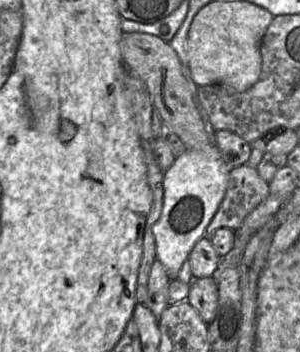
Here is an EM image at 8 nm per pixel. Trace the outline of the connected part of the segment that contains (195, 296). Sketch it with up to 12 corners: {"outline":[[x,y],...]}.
{"outline":[[212,277],[190,283],[187,302],[210,324],[218,308]]}

